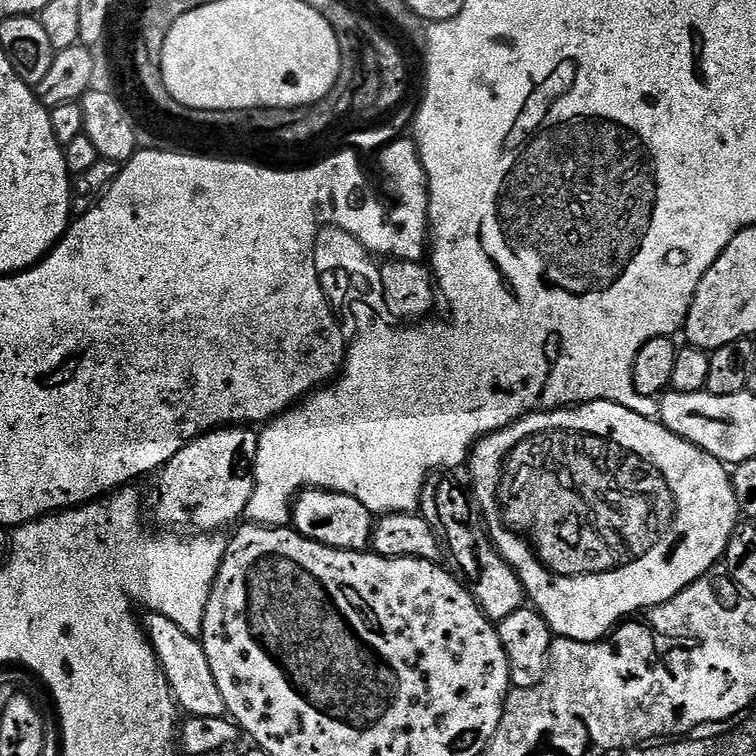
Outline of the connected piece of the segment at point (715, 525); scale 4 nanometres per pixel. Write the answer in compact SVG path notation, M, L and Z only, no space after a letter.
M592 400L588 404L577 404L566 408L557 408L555 410L537 410L530 412L521 420L515 420L510 426L506 426L502 430L492 432L488 436L483 436L475 446L472 447L472 454L468 458L466 465L466 473L472 479L472 492L476 495L476 504L484 511L483 523L486 525L486 531L502 559L518 574L518 578L522 582L527 599L530 601L531 607L542 614L542 618L549 626L552 627L553 633L557 637L565 640L577 640L578 642L590 642L591 640L603 640L623 621L625 618L632 618L641 610L647 610L658 606L662 602L666 602L670 598L674 598L674 594L678 594L682 590L686 590L686 586L690 586L696 580L705 579L709 575L715 564L719 565L724 559L724 551L728 545L730 534L741 523L742 513L738 506L738 498L734 494L734 486L729 469L718 458L714 458L710 454L706 454L706 450L702 450L696 444L686 442L686 438L682 438L678 434L674 434L666 425L660 423L659 419L652 418L647 420L643 411L635 412L634 410L626 410L624 404L615 404L609 400Z

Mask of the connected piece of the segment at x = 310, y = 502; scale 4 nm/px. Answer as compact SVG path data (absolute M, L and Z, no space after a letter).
M305 488L292 501L291 527L301 536L310 538L327 548L340 548L343 552L362 552L372 543L374 513L366 510L358 498L341 492L325 492L322 488Z

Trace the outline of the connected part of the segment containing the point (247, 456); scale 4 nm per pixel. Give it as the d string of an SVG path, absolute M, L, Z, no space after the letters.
M225 426L214 428L196 436L170 462L155 473L156 485L152 488L152 516L164 530L187 530L192 534L208 534L213 530L224 530L227 524L235 525L239 516L248 510L250 494L256 485L256 455L259 435L248 426Z

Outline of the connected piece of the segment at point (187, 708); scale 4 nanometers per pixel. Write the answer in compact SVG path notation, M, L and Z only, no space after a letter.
M148 612L145 617L142 620L144 635L147 636L158 658L160 669L164 671L164 677L170 686L172 697L176 699L179 711L198 718L224 716L222 694L218 690L218 682L214 679L214 674L210 671L210 662L206 658L203 643L186 630L182 630L178 622L170 622L170 618L162 614Z

